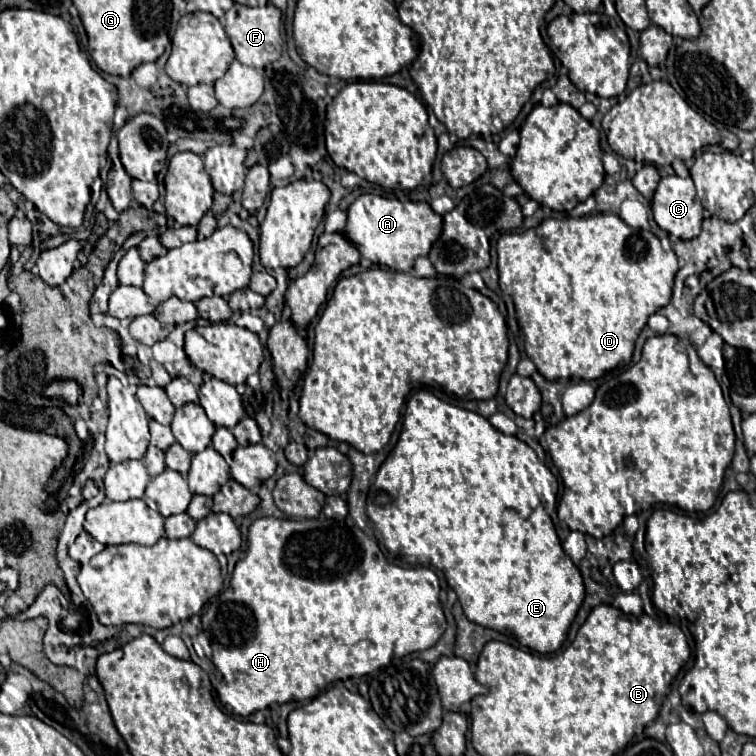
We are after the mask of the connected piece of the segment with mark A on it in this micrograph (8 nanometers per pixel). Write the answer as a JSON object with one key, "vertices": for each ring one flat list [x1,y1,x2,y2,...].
{"vertices":[[361,194,347,210,347,226,345,226,345,236,357,246,359,254,375,264,385,264,391,270,399,272,409,272,419,256,427,256,433,242,439,238,443,226,443,218,431,210,427,202,399,202,399,200,389,200,377,194]]}

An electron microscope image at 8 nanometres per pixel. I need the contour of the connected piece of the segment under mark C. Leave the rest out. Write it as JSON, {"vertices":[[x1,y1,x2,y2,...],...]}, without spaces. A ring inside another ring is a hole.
{"vertices":[[661,178,651,208,659,228,675,238,691,240,702,230,703,206,691,178]]}

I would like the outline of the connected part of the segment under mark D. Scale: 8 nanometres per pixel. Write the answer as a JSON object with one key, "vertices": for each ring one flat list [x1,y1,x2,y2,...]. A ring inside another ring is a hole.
{"vertices":[[593,214,593,216,583,216,583,218,547,218,537,228,525,230,523,234,503,234,497,242,497,255,499,286,513,299,517,322,523,330,525,354,533,360,539,374,543,374,547,380,559,380,559,378,571,378,571,376,577,376,581,380,595,380,617,366,629,364,633,348,635,348,635,340,639,332,643,330,643,326,647,324,647,318,655,314,659,308,669,304,673,278,675,278,675,272,679,270,679,260,673,250,663,250,655,234,651,234,649,230,627,226,617,214]]}

